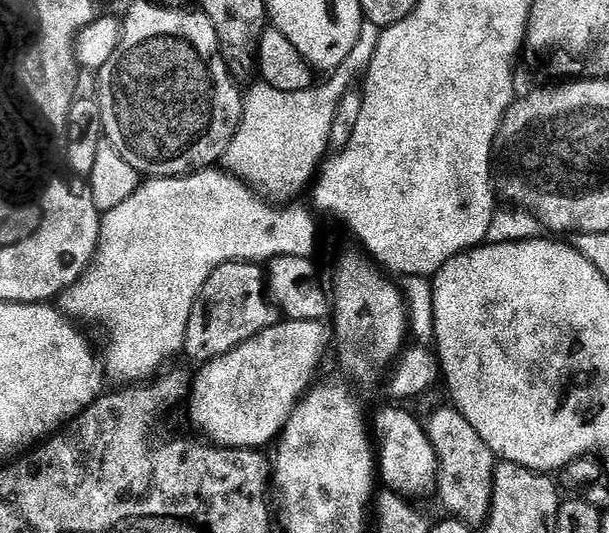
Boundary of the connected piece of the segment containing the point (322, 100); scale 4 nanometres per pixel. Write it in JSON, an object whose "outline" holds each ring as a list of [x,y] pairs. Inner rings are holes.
{"outline":[[[363,22],[360,37],[356,37],[356,45],[352,45],[352,53],[344,57],[342,64],[334,71],[329,72],[330,84],[323,91],[311,89],[284,93],[284,89],[272,89],[272,85],[255,81],[249,88],[245,88],[242,97],[242,120],[236,129],[236,137],[232,137],[232,145],[228,145],[224,167],[235,171],[246,182],[252,183],[270,195],[294,195],[311,186],[317,176],[328,152],[331,150],[332,117],[336,117],[336,105],[344,97],[344,93],[351,90],[354,78],[365,76],[370,67],[372,57],[376,53],[380,28],[368,22]]]}

